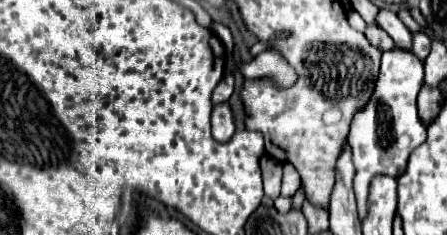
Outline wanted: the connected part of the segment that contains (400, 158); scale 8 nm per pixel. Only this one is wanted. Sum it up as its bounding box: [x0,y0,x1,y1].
[349,47,427,219]

